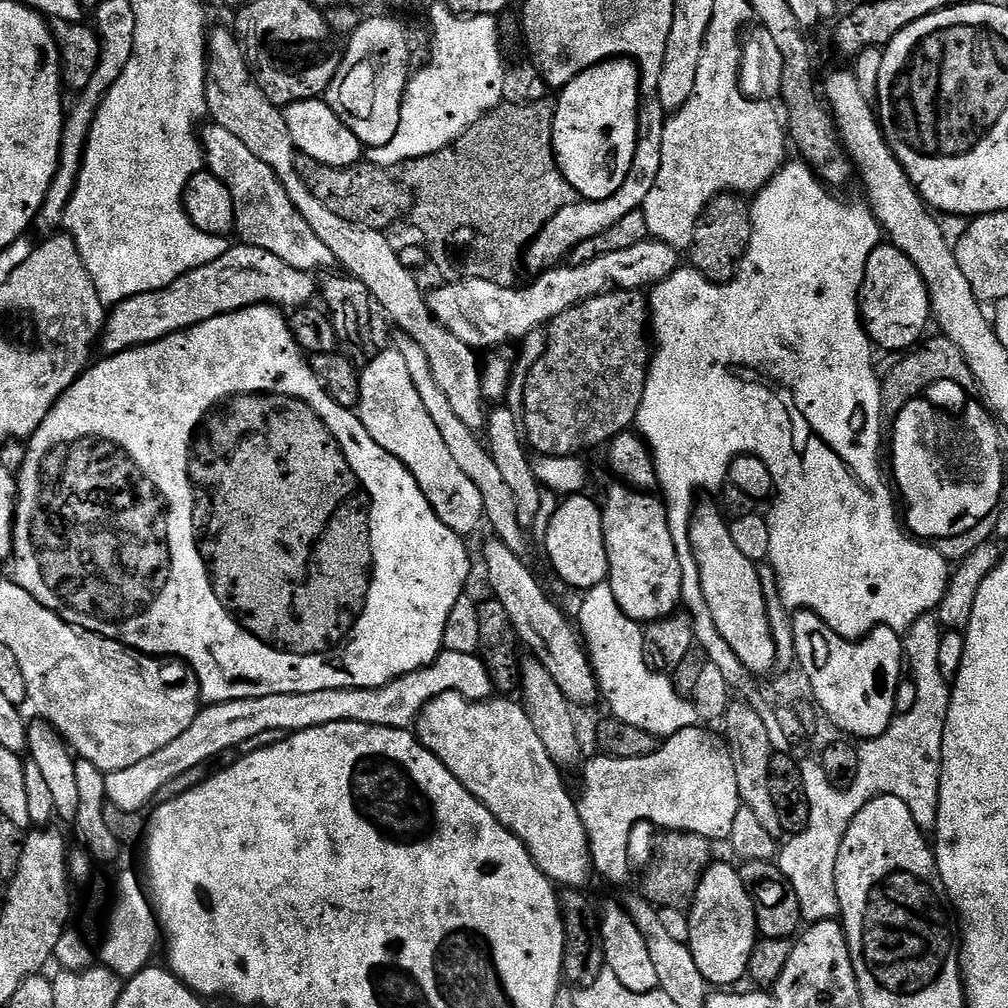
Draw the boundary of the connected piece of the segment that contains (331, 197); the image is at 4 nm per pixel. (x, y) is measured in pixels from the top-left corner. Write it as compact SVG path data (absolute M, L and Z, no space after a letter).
M300 154L296 157L296 172L302 178L302 182L306 182L314 198L318 198L318 202L322 202L330 210L334 210L338 218L346 218L367 228L388 230L392 223L403 215L405 217L412 208L413 193L407 187L404 189L391 176L393 173L389 169L378 165L361 162L348 168L335 168Z

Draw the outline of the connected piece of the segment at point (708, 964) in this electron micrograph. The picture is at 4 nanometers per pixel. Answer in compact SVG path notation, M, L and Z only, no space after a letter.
M719 862L708 865L696 891L688 921L690 922L690 938L687 946L692 951L692 957L698 965L698 970L702 970L702 978L708 981L709 985L736 986L732 984L736 984L740 979L748 976L748 963L750 954L758 943L758 931L752 895L746 890L740 873L735 867L732 869L730 865L719 864Z

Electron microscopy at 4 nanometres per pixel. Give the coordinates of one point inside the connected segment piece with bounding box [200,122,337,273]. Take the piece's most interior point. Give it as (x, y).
(265, 217)

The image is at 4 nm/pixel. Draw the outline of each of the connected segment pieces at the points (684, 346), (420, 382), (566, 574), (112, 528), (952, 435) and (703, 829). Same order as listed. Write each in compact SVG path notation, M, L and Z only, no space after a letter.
M785 163L776 176L755 193L750 204L752 237L744 256L739 260L734 277L728 283L712 283L695 268L681 266L676 269L675 274L666 277L661 284L651 289L650 332L654 337L654 351L650 356L648 381L642 394L642 406L636 415L635 427L643 437L644 443L651 449L652 460L656 466L658 492L663 499L664 507L668 510L670 534L678 550L678 566L682 566L680 603L683 611L691 617L692 624L700 624L700 600L706 600L706 594L702 594L698 562L694 562L694 550L688 537L694 505L697 503L696 491L711 486L712 479L716 476L716 468L727 470L735 456L750 455L766 462L766 470L770 470L772 475L772 513L767 513L766 516L770 530L767 559L776 575L781 604L785 604L790 610L807 610L818 614L818 618L822 618L822 622L826 622L830 630L846 637L847 640L859 640L881 626L903 634L919 616L936 612L940 607L943 596L947 594L950 565L942 558L936 547L913 538L905 531L901 517L900 520L896 517L897 501L894 499L893 489L886 476L884 481L884 476L880 473L880 420L882 421L884 416L880 389L882 380L879 375L876 377L876 368L872 365L874 345L868 339L862 323L860 290L864 286L866 262L873 250L882 243L882 229L867 203L847 204L846 201L831 196L833 193L829 186L823 180L817 179L817 175L808 164L797 163Z
M397 333L397 338L392 342L396 352L402 354L402 358L406 361L406 368L410 373L410 380L414 384L414 388L418 390L418 396L422 400L422 404L426 408L426 412L430 414L434 424L441 431L442 438L445 439L446 446L449 447L450 454L454 457L454 462L458 464L466 476L481 491L482 502L485 514L485 521L488 526L494 530L493 535L506 544L514 554L520 557L527 557L528 542L526 540L527 533L518 522L518 513L514 494L509 485L504 482L499 469L494 464L494 460L489 454L489 450L485 445L475 437L477 436L473 429L466 426L464 422L451 409L450 402L446 399L446 394L442 393L437 387L434 380L433 371L430 370L429 359L426 352L422 350L422 346L418 342L414 342L412 338L404 333Z
M568 494L557 503L550 530L542 537L544 552L552 568L572 588L589 590L608 579L608 555L604 541L604 513L588 494Z
M269 303L254 304L248 308L240 308L237 312L222 314L210 318L206 322L186 328L183 332L172 332L161 340L152 340L149 344L140 344L136 348L128 348L117 356L104 356L88 367L76 381L58 398L58 402L46 414L42 426L26 441L28 453L24 456L24 465L16 476L16 516L22 516L28 528L28 546L26 553L32 559L32 572L26 579L28 593L42 606L46 606L54 614L58 614L67 624L73 624L86 632L94 632L97 636L105 636L108 640L116 640L129 648L144 653L145 656L157 658L175 658L192 669L192 673L200 683L201 697L208 704L221 704L231 700L246 698L266 698L266 694L314 694L314 690L342 690L343 688L377 688L389 684L399 676L410 674L414 670L433 664L444 647L444 631L446 618L450 618L450 610L454 610L454 602L465 595L468 575L472 572L472 560L468 557L465 537L459 536L430 506L426 494L418 486L418 482L410 474L410 470L401 460L394 458L382 446L370 438L366 426L362 426L359 415L353 409L344 408L334 402L331 391L319 376L313 376L311 367L306 366L306 353L300 347L289 324L289 317L282 314L279 307Z
M924 399L911 400L902 406L900 413L891 421L891 479L894 484L896 479L899 499L902 504L904 499L904 504L908 507L907 531L921 541L935 542L974 530L974 526L989 519L999 509L1000 501L1005 495L1004 452L1000 449L1001 429L983 403L970 405L961 416L951 416Z
M695 725L667 737L659 750L644 758L614 759L603 754L588 761L577 808L587 833L593 871L608 882L620 884L628 876L628 835L632 827L648 822L663 831L692 832L713 842L727 841L734 833L738 812L742 810L734 760L727 739L712 729Z

